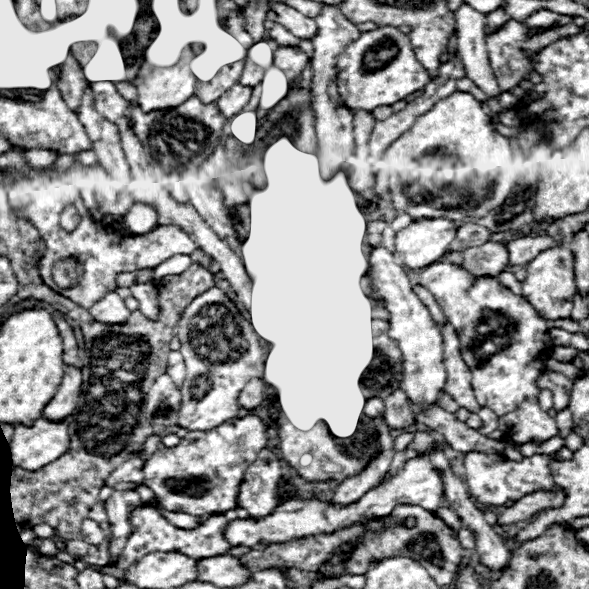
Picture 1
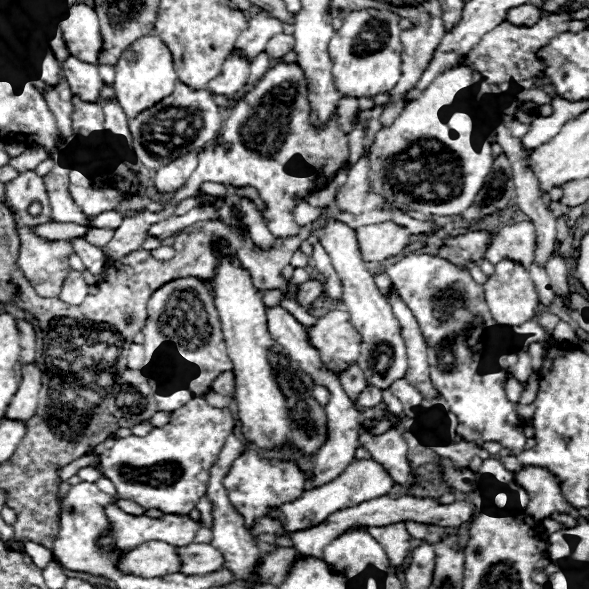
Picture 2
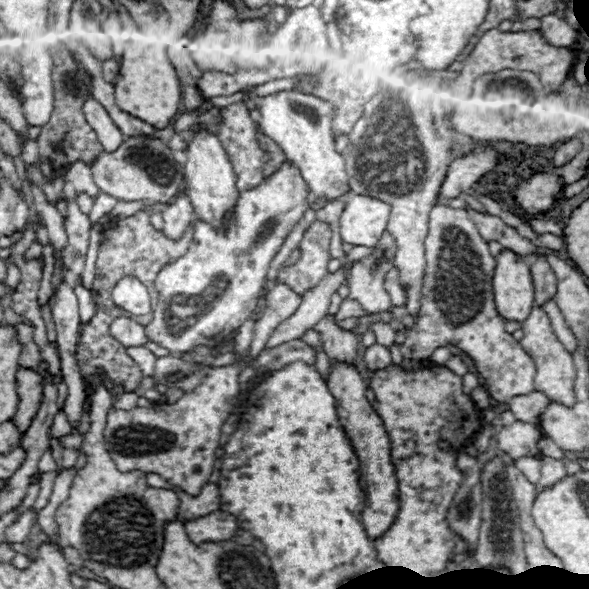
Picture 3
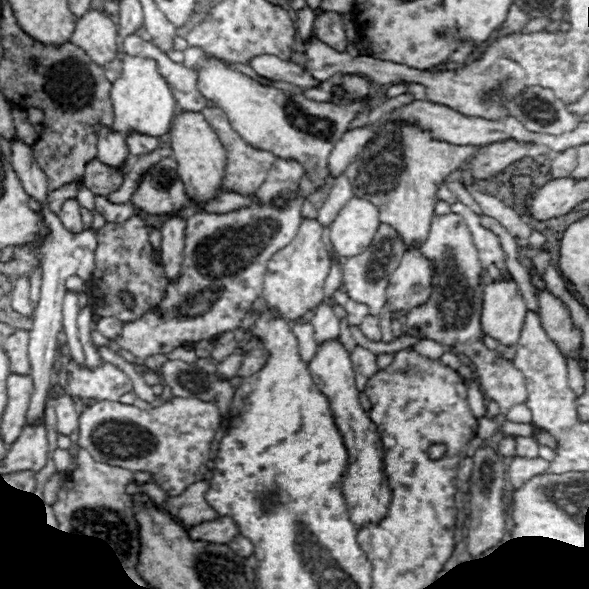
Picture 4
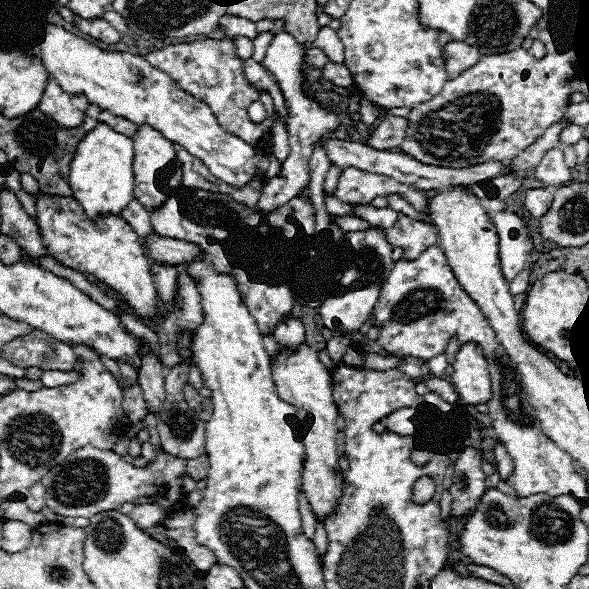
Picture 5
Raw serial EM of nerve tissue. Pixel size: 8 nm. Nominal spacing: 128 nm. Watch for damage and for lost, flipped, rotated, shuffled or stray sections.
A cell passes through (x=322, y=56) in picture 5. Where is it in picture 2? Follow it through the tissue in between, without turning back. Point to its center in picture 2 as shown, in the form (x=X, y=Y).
(x=267, y=143)

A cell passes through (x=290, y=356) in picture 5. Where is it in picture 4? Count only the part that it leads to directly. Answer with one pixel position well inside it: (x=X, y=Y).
(x=365, y=487)

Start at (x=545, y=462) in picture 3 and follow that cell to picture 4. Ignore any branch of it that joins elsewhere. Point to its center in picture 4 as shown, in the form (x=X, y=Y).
(x=584, y=448)

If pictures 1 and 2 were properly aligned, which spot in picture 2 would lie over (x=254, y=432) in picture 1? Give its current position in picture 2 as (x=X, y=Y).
(x=217, y=423)

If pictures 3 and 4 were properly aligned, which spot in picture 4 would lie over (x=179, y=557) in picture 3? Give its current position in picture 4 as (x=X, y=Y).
(x=167, y=559)

